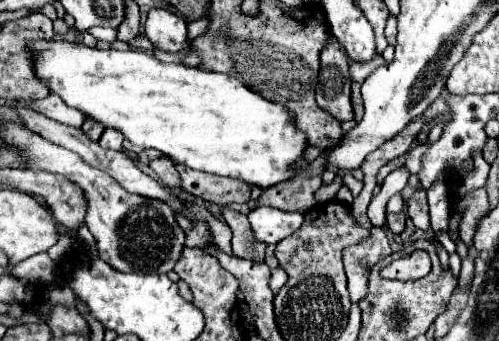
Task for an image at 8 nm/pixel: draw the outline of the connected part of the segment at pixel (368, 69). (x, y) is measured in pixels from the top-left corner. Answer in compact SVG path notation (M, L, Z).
M375 56L371 62L365 62L365 64L361 64L361 62L351 62L349 72L351 72L351 78L353 78L353 84L351 84L351 88L353 88L351 98L353 98L353 100L361 100L359 88L361 88L361 84L363 84L363 80L365 80L373 70L377 70L377 68L383 66L383 64L385 64L385 60L383 60L381 56Z

